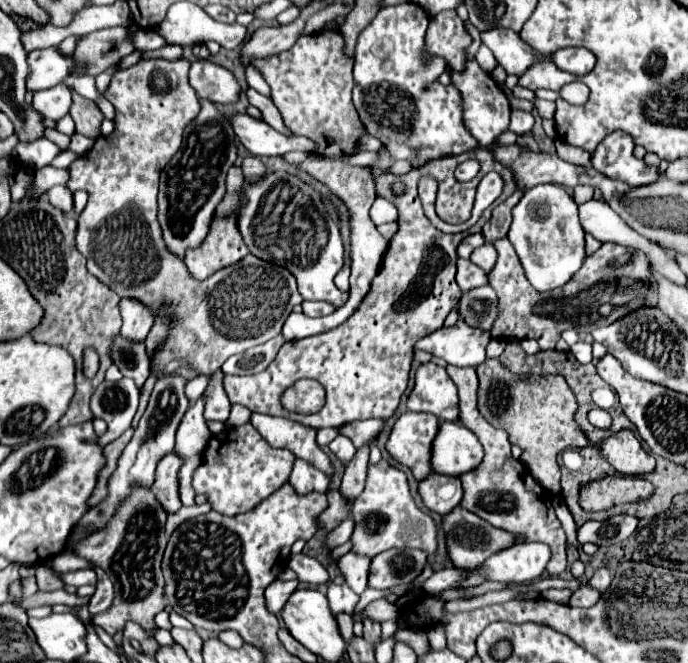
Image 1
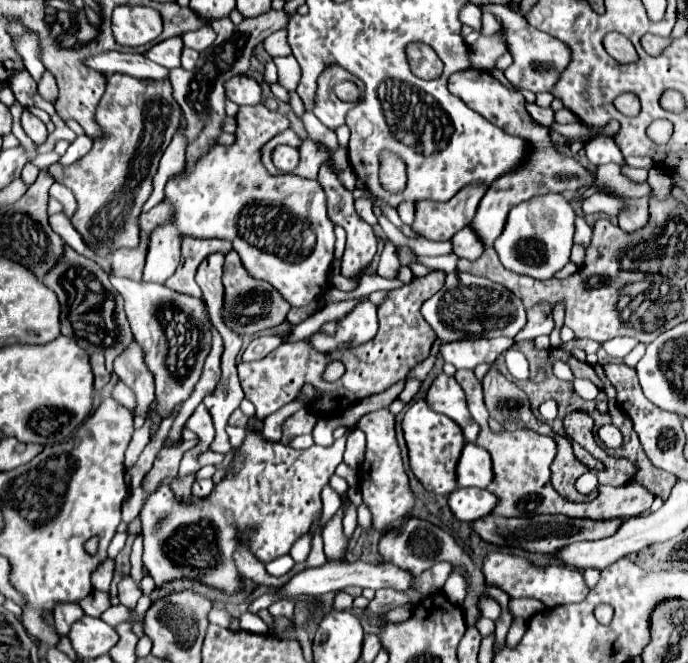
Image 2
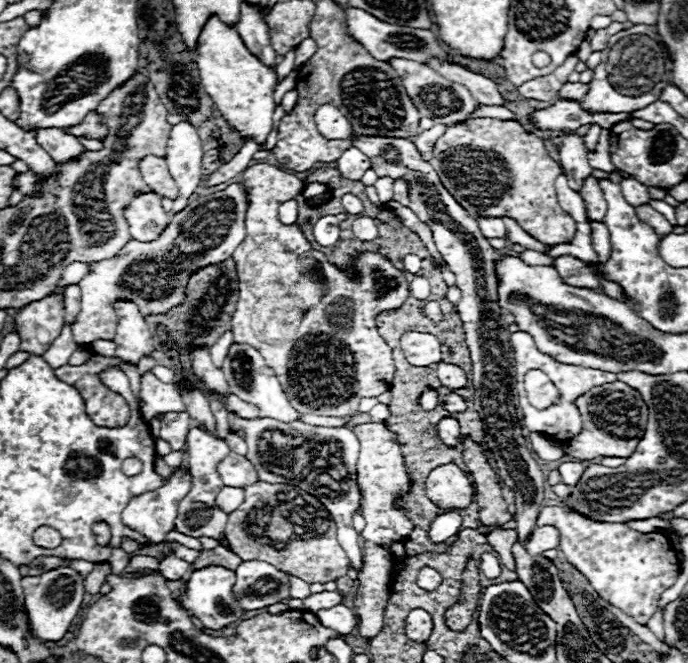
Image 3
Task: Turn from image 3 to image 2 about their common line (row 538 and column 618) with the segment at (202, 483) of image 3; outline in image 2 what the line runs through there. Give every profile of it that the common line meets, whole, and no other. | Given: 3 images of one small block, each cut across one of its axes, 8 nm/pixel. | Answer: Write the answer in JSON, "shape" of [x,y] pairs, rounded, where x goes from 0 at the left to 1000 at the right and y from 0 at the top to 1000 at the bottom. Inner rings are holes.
{"shape":[[[939,299],[910,302],[910,314],[898,326],[898,341],[907,350],[924,350],[927,344],[939,341]]]}

